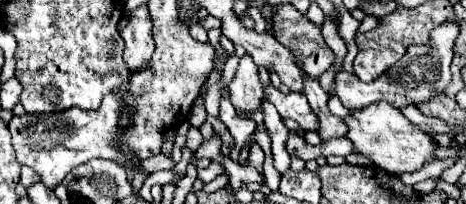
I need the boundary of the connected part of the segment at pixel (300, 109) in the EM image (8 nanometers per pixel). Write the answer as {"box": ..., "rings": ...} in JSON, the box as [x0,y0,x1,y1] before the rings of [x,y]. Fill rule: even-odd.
{"box":[265,86,319,130],"rings":[[[269,86],[265,90],[265,98],[273,102],[273,106],[277,108],[277,112],[283,118],[295,120],[303,130],[319,130],[319,118],[311,110],[311,106],[303,94],[297,94],[297,92],[281,94],[277,88]]]}

